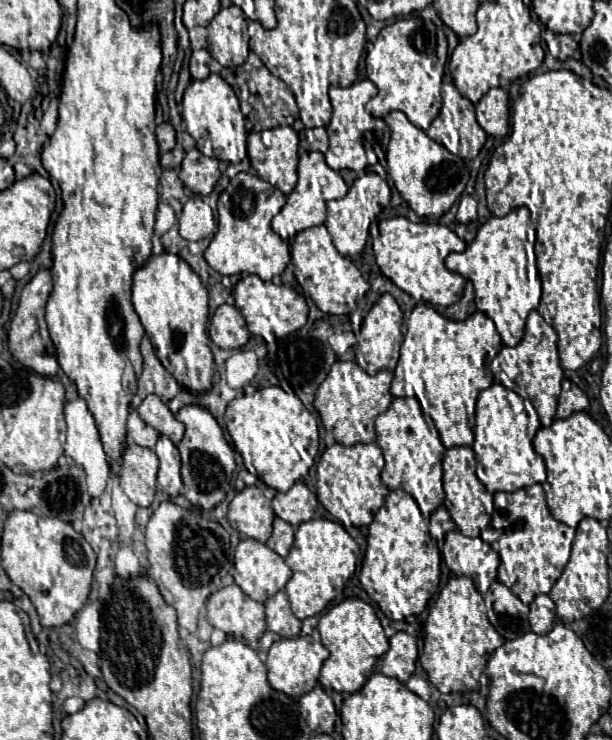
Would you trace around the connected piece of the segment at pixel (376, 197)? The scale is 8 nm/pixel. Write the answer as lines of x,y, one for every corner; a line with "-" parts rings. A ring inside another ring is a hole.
367,173
351,185
349,193
343,199
327,201
327,223
325,223
325,227
331,233
333,243
343,257
355,257
365,249
365,243
370,236
371,221
381,213
381,209
385,205
389,205
389,199
391,199
391,189
389,189
387,181
381,179
377,173

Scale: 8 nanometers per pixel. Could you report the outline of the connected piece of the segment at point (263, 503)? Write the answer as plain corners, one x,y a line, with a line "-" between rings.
245,487
233,497
227,519
235,531
265,543
271,537
275,513
259,487

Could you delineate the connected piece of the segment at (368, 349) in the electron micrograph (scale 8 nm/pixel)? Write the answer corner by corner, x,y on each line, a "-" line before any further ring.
389,293
381,295
377,305
363,319
360,333
357,336
355,360
369,375
375,375
381,369
387,369
387,371
395,369
399,361
399,347
403,343
401,325
403,325
403,311
399,309
397,301

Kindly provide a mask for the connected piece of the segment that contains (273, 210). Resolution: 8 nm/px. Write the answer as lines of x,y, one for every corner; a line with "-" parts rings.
251,173
235,175
231,179
229,187
219,195
219,225
217,225
217,233
215,233
213,241
205,249
205,261
221,275
235,275
235,273
247,271
247,273
259,275
263,281
271,281
273,277
281,275
291,261
290,246
277,233
273,233
271,219
281,211
285,201
287,199
279,189
275,189
267,181
259,179
257,175
251,175

